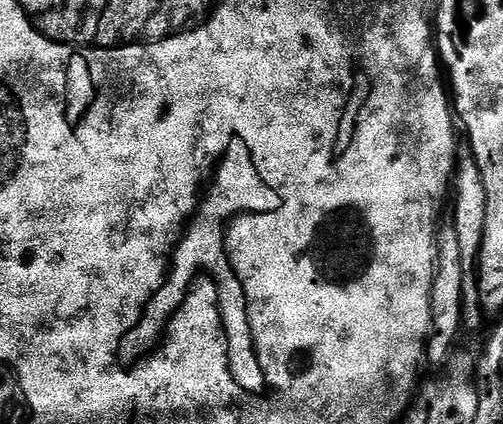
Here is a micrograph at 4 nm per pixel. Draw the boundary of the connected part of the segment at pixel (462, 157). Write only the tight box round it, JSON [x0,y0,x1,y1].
[452,143,486,328]

